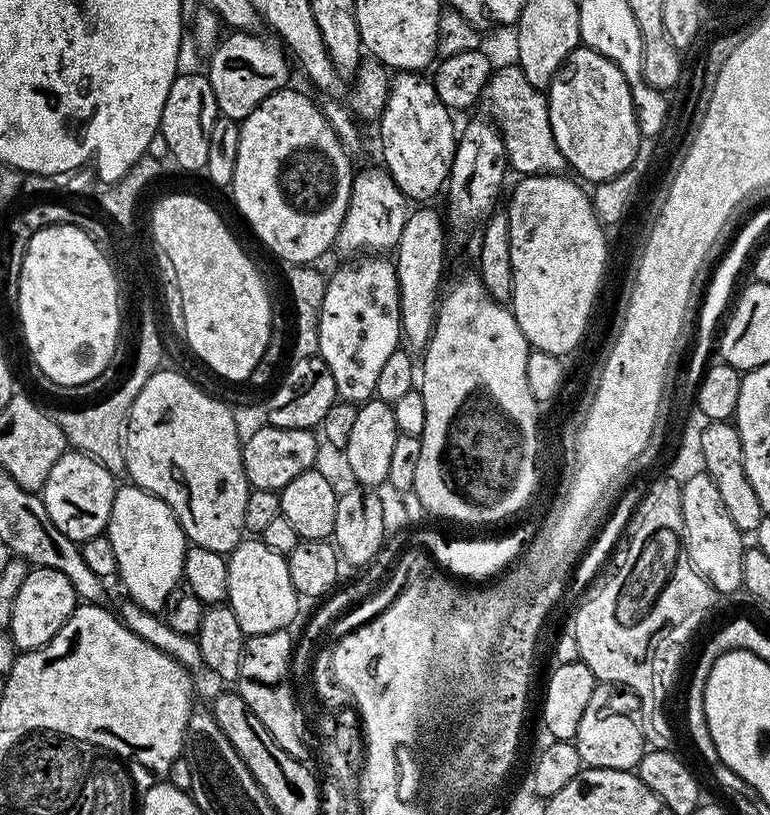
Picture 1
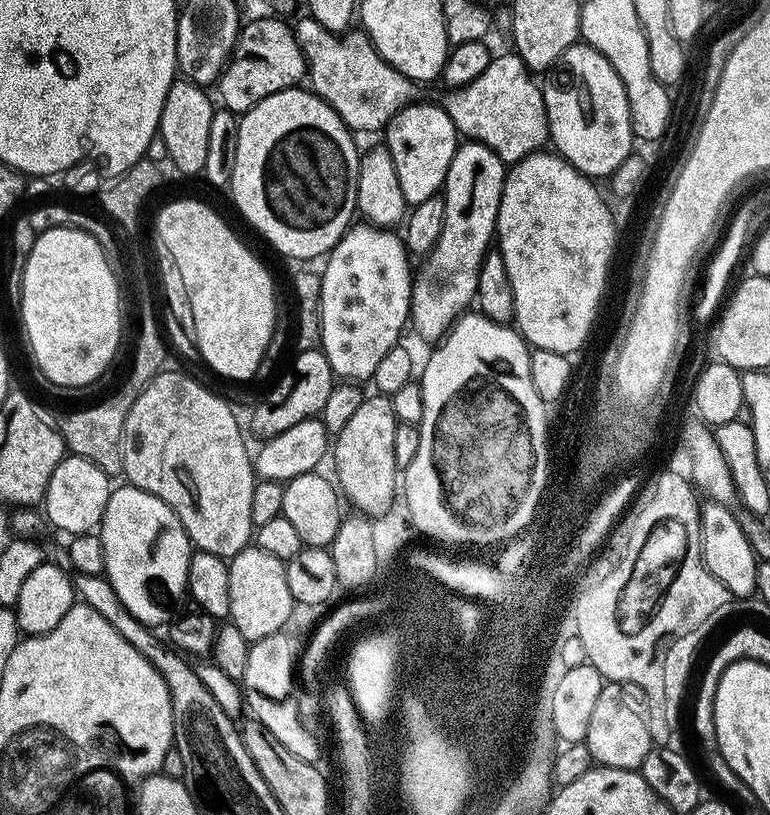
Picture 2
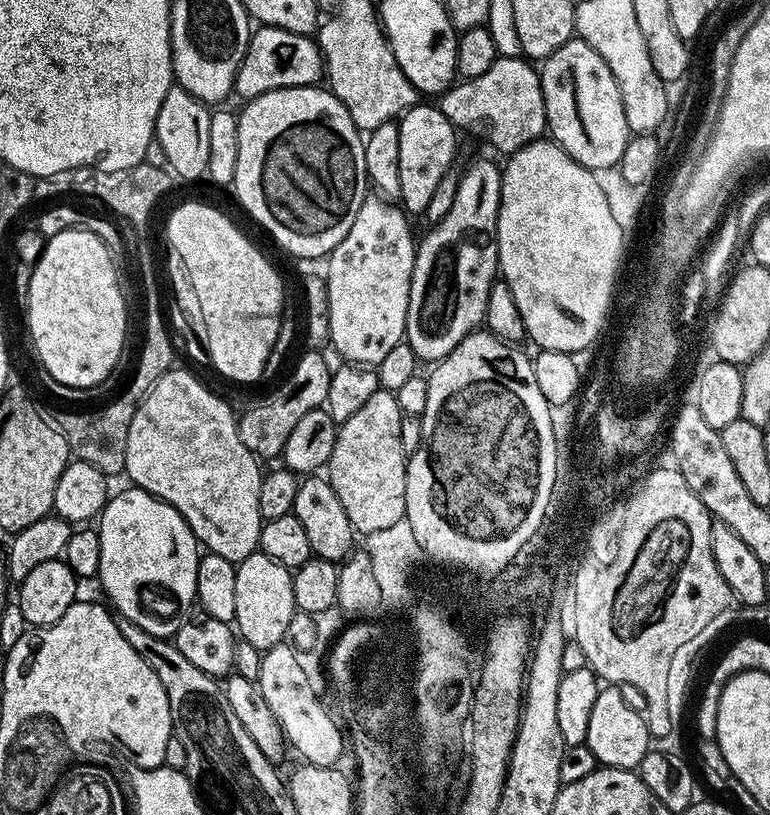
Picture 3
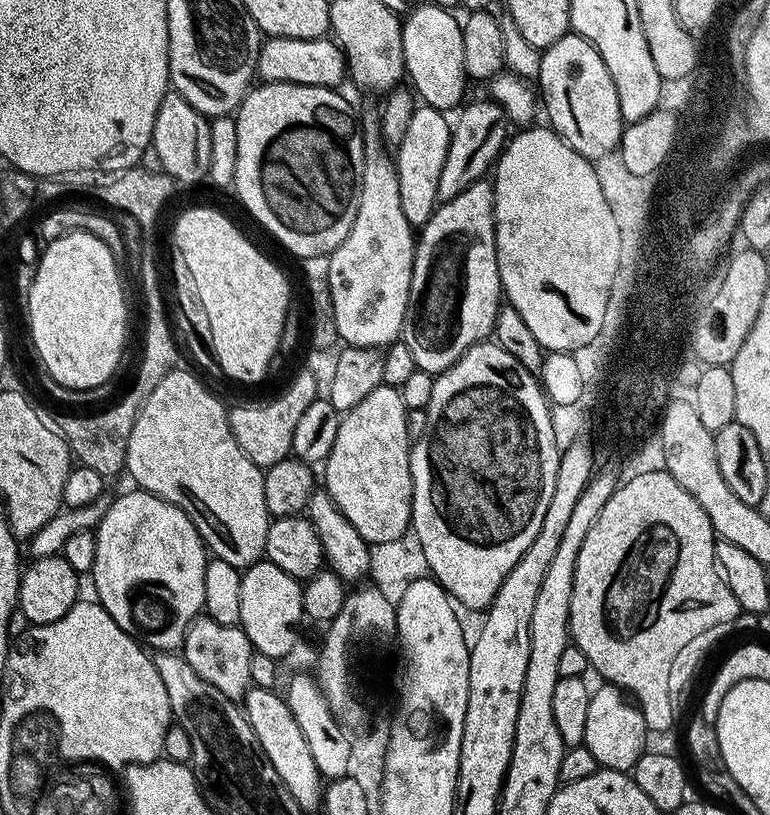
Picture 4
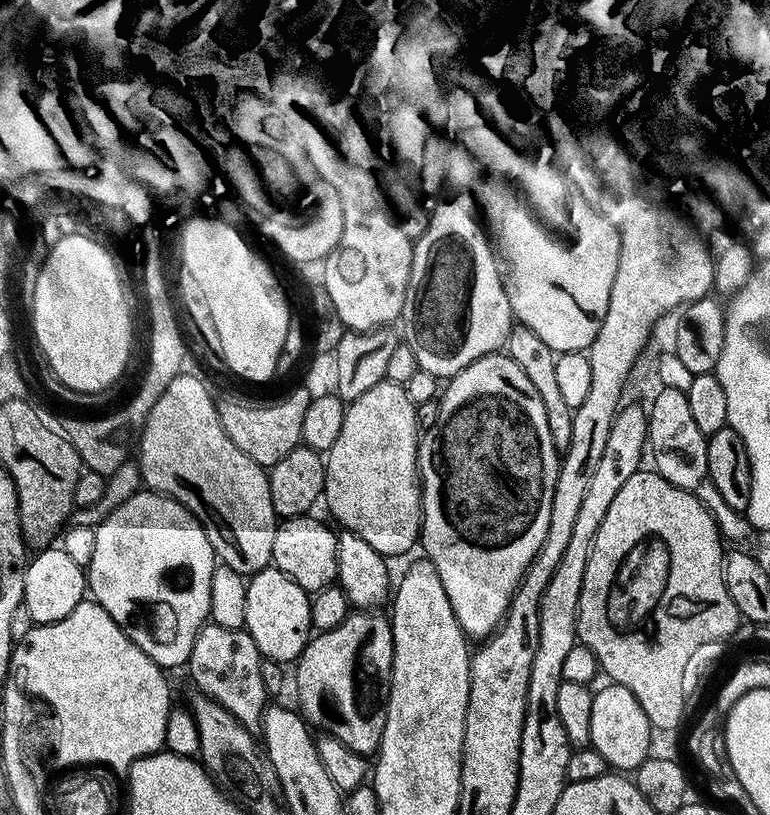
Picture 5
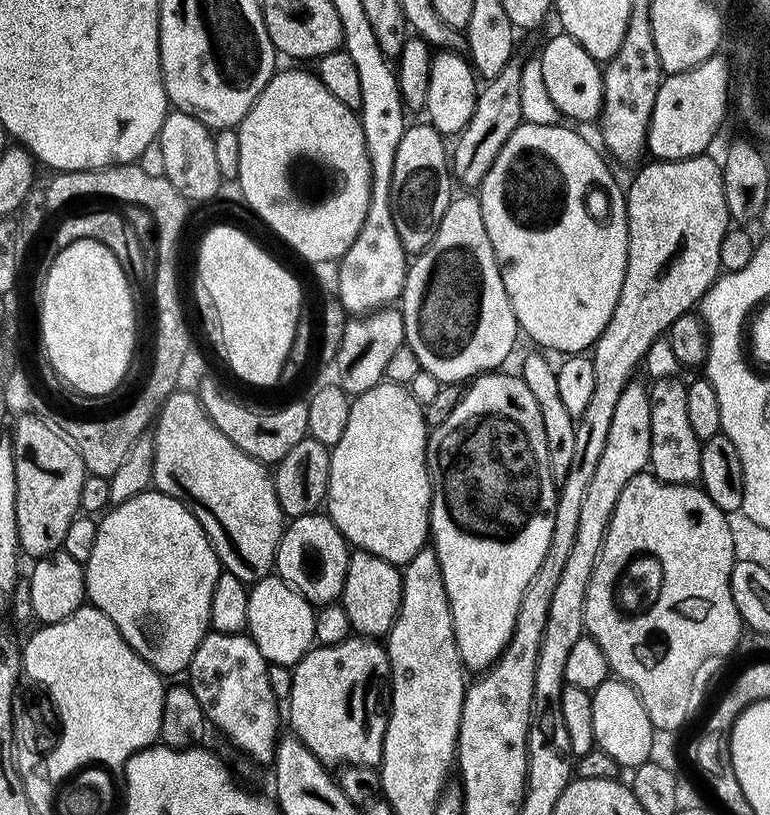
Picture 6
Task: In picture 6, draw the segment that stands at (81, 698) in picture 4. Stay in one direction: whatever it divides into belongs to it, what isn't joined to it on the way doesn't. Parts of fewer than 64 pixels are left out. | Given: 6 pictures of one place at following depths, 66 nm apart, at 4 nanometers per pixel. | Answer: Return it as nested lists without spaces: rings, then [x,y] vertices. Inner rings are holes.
[[[82,606],[74,610],[70,618],[62,618],[62,622],[37,629],[28,641],[23,641],[22,672],[25,677],[30,676],[44,685],[49,698],[56,703],[61,726],[58,735],[64,739],[64,744],[76,744],[76,752],[72,752],[76,760],[72,760],[72,764],[80,764],[80,760],[108,760],[108,764],[125,764],[135,752],[157,743],[162,726],[165,681],[161,673],[150,667],[124,641],[114,622],[110,622],[102,610]]]

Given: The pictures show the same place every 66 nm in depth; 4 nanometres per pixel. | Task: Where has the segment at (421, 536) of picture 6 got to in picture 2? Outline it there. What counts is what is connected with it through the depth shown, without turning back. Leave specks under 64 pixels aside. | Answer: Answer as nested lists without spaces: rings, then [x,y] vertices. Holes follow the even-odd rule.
[[[372,394],[365,398],[362,406],[358,406],[358,411],[350,417],[350,422],[346,422],[334,440],[335,483],[347,503],[349,500],[357,513],[369,518],[386,514],[398,496],[398,469],[394,462],[394,430],[397,423],[391,399]]]

